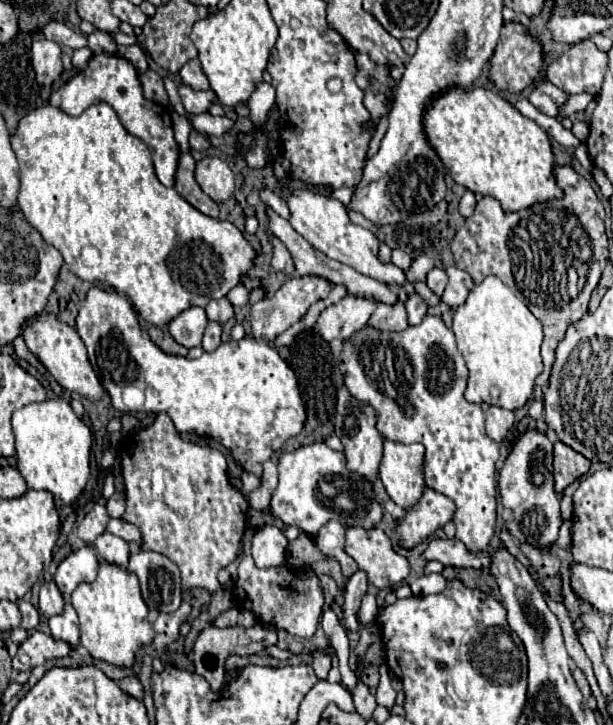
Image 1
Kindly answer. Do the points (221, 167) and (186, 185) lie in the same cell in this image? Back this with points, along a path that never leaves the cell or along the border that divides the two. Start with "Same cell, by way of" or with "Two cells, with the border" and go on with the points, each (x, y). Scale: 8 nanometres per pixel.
Two cells, with the border (197, 163), (195, 179), (198, 186), (200, 186), (204, 194), (207, 194), (214, 202), (219, 203)

